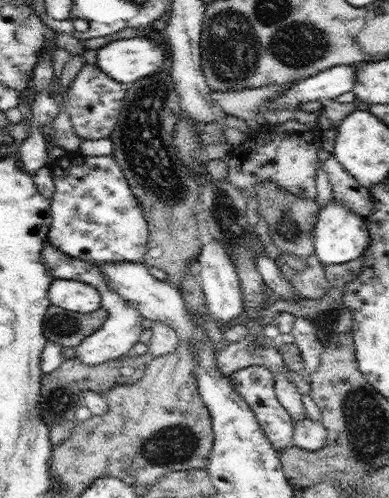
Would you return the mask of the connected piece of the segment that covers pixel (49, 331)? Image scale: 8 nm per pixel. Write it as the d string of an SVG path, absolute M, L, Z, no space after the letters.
M51 304L44 315L44 333L50 341L75 348L102 327L108 316L102 306L91 313L79 313Z

